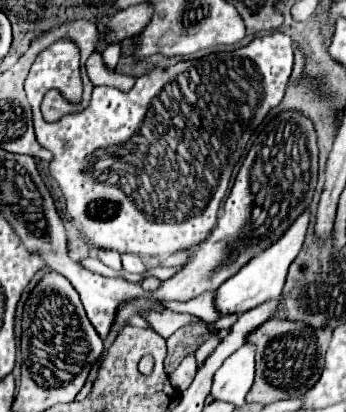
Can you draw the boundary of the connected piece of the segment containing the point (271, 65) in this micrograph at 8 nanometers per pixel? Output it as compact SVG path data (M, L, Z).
M276 30L266 36L256 36L250 44L232 52L216 52L198 60L180 60L170 68L150 68L128 92L114 86L96 86L88 108L66 114L58 122L46 122L40 112L46 90L58 88L70 102L80 102L82 80L78 62L78 44L70 38L56 40L38 54L24 84L34 114L36 138L54 154L50 174L62 188L66 214L82 224L84 240L96 250L106 248L142 258L166 258L174 252L196 248L216 224L218 208L228 196L232 170L242 158L254 130L284 98L294 66L290 36Z

